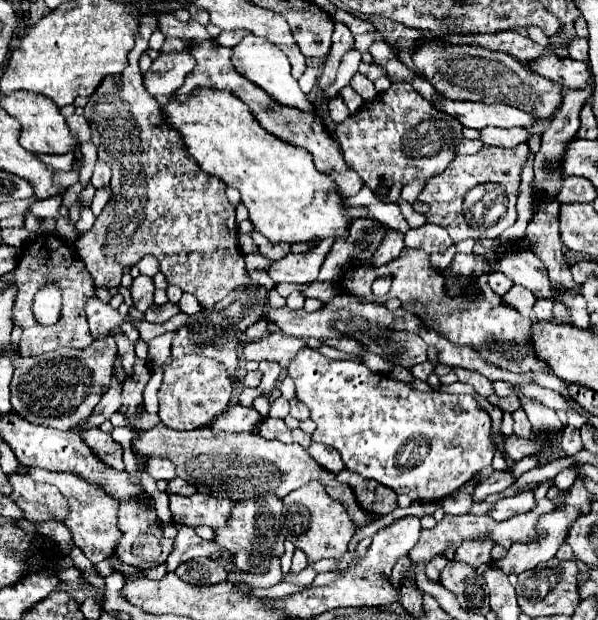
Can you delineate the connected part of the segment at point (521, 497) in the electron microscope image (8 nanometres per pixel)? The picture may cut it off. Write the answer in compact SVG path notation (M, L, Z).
M523 492L523 494L515 494L515 496L511 496L511 498L505 498L505 500L495 502L495 504L487 510L487 514L489 514L493 520L507 520L507 518L511 518L511 516L529 512L533 506L535 506L533 492Z

